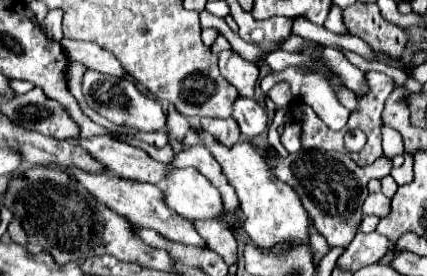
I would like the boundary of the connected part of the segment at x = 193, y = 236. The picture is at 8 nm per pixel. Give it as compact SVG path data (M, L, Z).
M67 170L73 172L75 180L79 180L79 184L83 184L97 200L101 200L103 204L107 204L111 210L121 212L121 216L129 218L133 224L141 226L141 228L149 228L153 232L157 232L159 236L179 242L179 244L191 244L191 246L199 246L199 248L207 248L205 240L195 232L195 226L191 220L179 216L175 210L171 210L165 204L165 194L163 188L159 188L157 184L143 184L143 182L135 182L135 180L123 180L111 174L103 174L103 176L87 176L87 172L79 172L79 170Z

